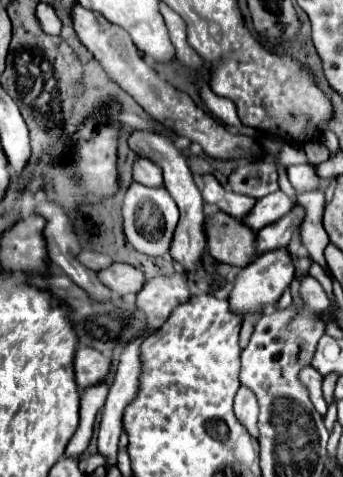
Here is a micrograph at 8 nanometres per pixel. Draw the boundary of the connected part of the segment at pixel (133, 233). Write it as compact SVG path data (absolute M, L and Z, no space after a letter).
M132 183L124 197L122 215L124 215L124 233L136 251L152 257L168 255L180 213L174 199L166 193L166 189L154 189L144 187L140 183Z

